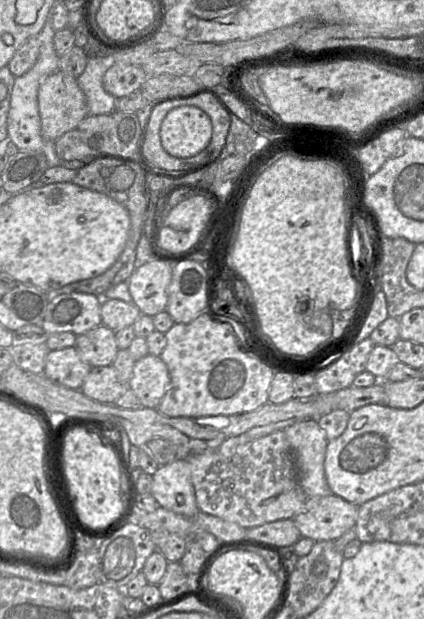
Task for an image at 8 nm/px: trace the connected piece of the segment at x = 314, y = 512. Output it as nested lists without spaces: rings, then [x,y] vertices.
[[[340,496],[309,497],[294,522],[301,536],[313,541],[335,541],[356,525],[359,506]]]

